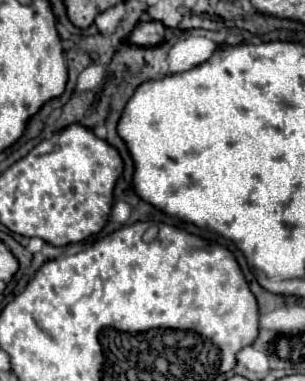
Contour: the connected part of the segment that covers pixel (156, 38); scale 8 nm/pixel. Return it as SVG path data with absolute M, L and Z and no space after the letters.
M145 20L133 28L127 40L137 46L157 46L163 42L163 38L165 38L165 26L155 20Z

